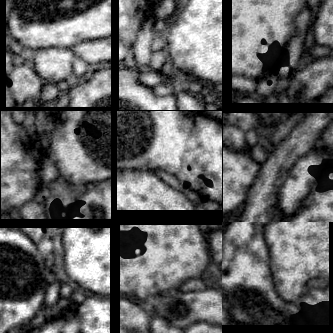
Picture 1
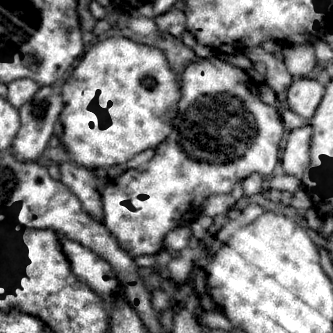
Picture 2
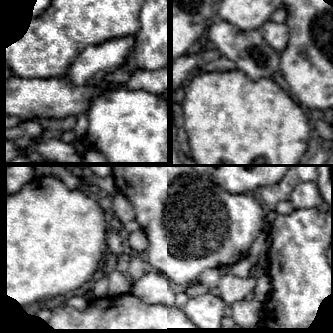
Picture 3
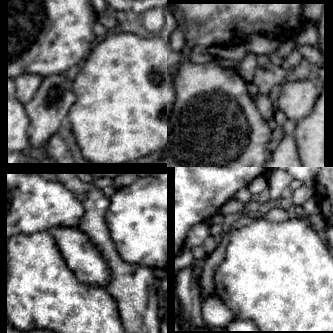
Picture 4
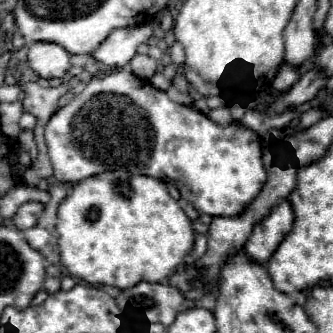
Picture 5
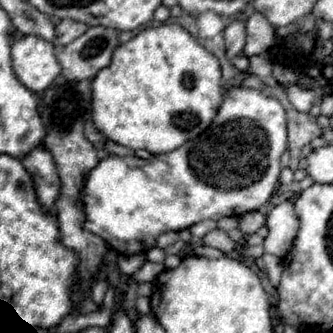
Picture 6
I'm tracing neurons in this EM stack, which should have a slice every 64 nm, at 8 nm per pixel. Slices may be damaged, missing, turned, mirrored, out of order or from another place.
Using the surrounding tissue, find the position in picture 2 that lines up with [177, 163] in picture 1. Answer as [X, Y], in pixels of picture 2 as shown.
[157, 167]

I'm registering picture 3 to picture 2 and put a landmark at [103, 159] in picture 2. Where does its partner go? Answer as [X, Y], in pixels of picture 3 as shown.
[191, 102]

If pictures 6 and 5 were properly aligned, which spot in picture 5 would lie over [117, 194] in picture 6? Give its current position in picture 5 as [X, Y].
[221, 181]

